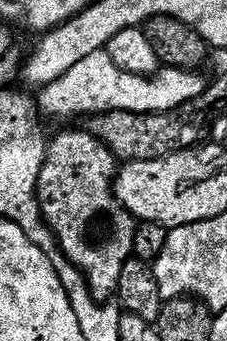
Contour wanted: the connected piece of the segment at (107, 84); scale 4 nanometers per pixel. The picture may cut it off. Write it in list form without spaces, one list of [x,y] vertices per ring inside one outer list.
[[[97,51],[76,65],[61,78],[41,88],[38,103],[52,117],[101,114],[104,110],[130,112],[166,112],[189,99],[200,97],[208,83],[194,69],[163,66],[154,76],[126,72],[110,59],[106,51]]]

